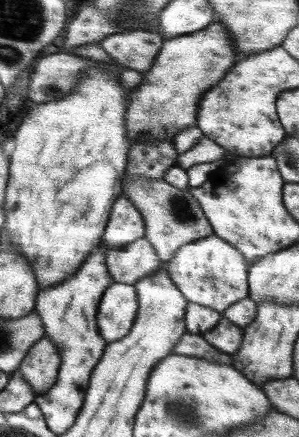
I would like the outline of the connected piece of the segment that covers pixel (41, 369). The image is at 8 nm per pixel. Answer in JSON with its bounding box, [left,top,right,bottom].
[18,335,63,396]

